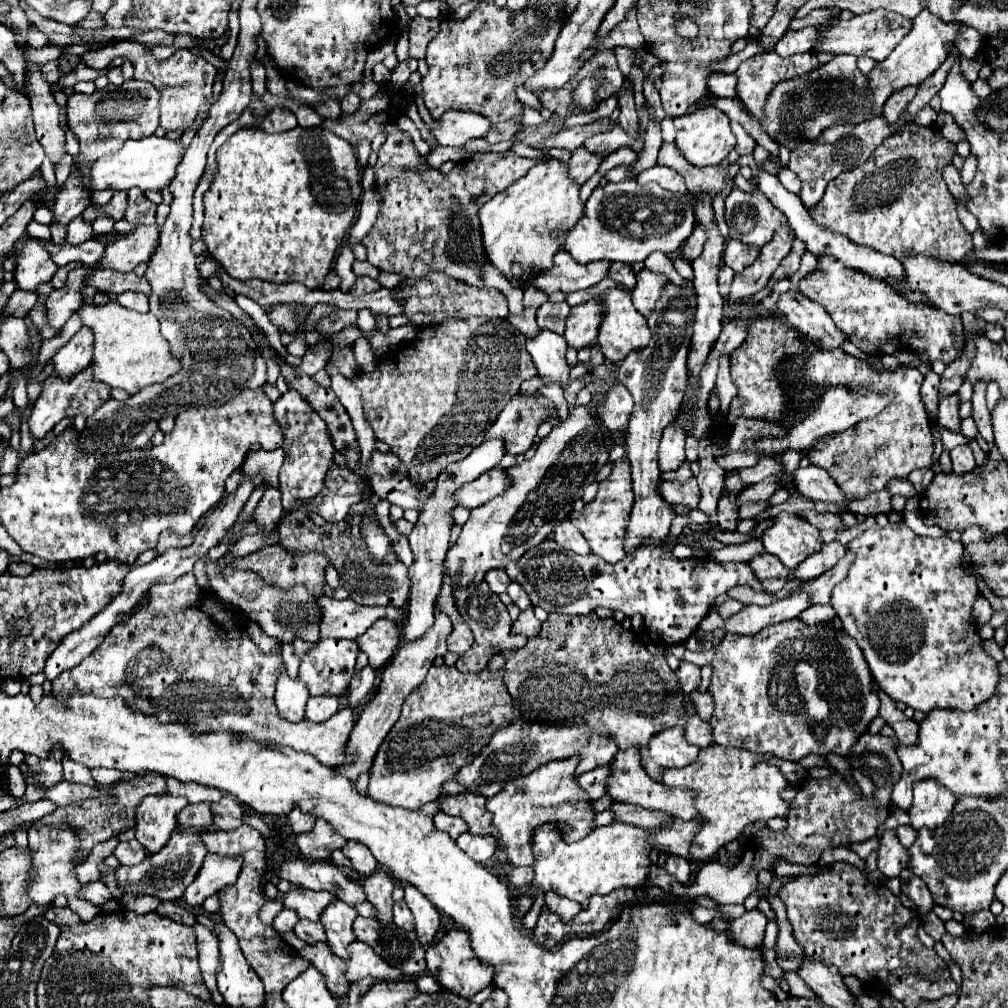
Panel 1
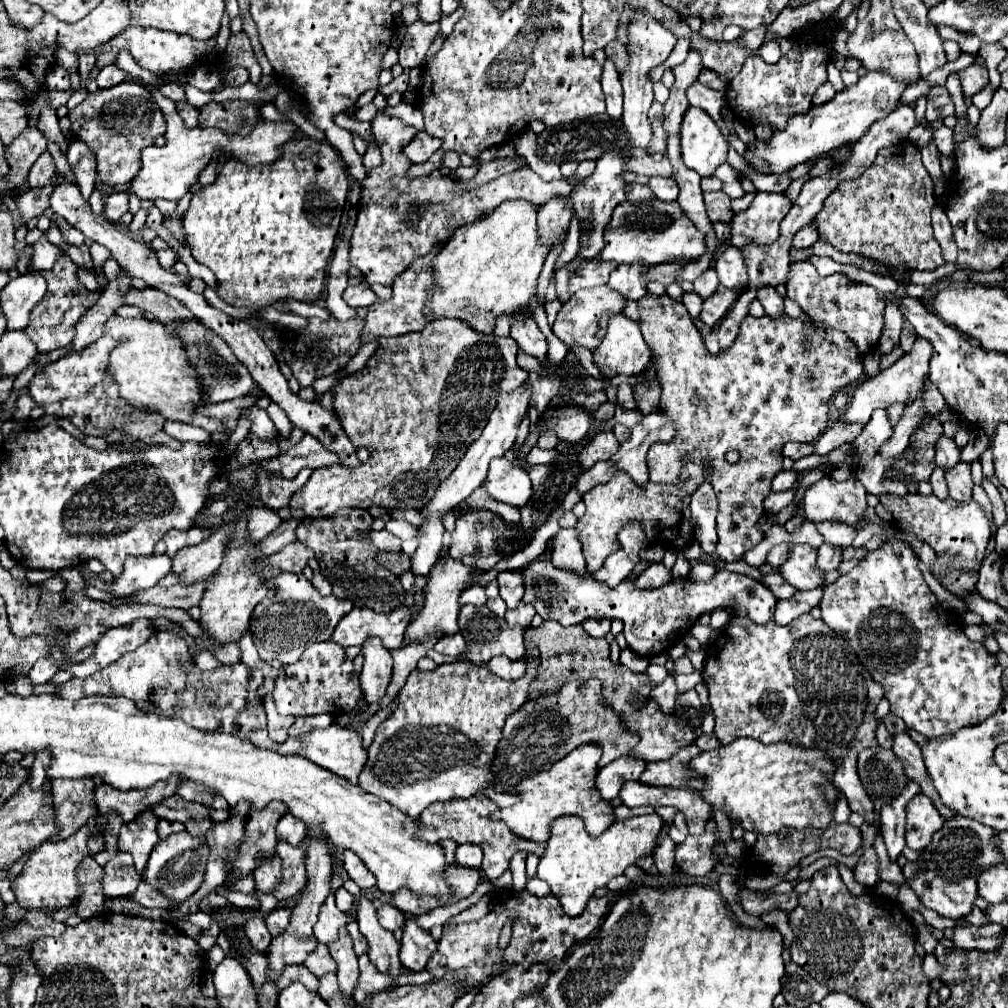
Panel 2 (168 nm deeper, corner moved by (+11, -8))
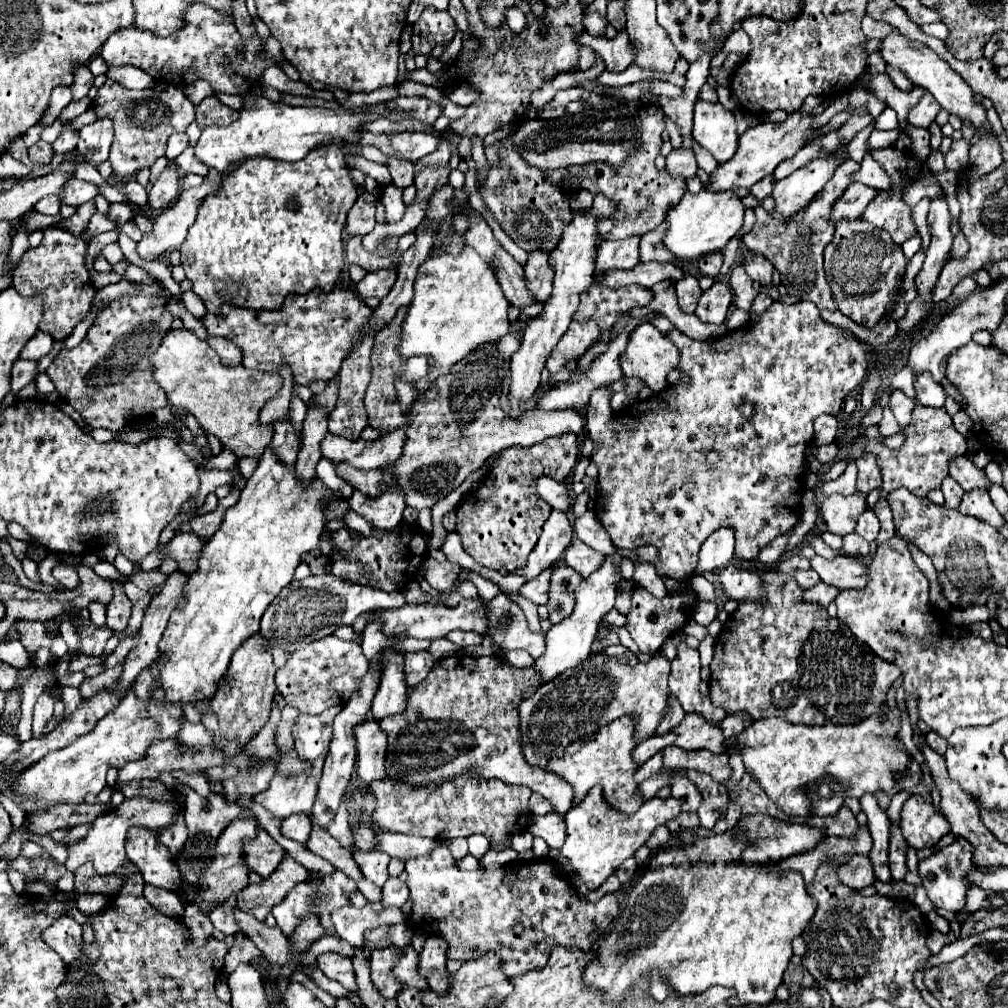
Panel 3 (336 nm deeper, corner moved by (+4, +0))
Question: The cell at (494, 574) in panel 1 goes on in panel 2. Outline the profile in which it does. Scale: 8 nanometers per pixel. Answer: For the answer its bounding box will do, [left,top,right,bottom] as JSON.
[460,584,486,606]

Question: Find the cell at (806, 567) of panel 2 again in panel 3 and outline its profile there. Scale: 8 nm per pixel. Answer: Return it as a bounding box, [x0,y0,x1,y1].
[811,556,867,590]

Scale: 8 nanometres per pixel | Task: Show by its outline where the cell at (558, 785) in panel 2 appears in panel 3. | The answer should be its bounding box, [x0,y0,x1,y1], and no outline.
[545,718,643,814]

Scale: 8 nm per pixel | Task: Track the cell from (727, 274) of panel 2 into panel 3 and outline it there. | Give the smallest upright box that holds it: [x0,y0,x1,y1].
[729,264,761,310]

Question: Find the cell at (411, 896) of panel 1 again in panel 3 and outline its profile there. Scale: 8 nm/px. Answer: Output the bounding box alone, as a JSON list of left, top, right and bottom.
[419,936,447,990]

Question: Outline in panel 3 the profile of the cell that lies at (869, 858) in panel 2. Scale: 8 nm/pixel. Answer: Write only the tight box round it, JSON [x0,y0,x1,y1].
[839,854,875,890]

